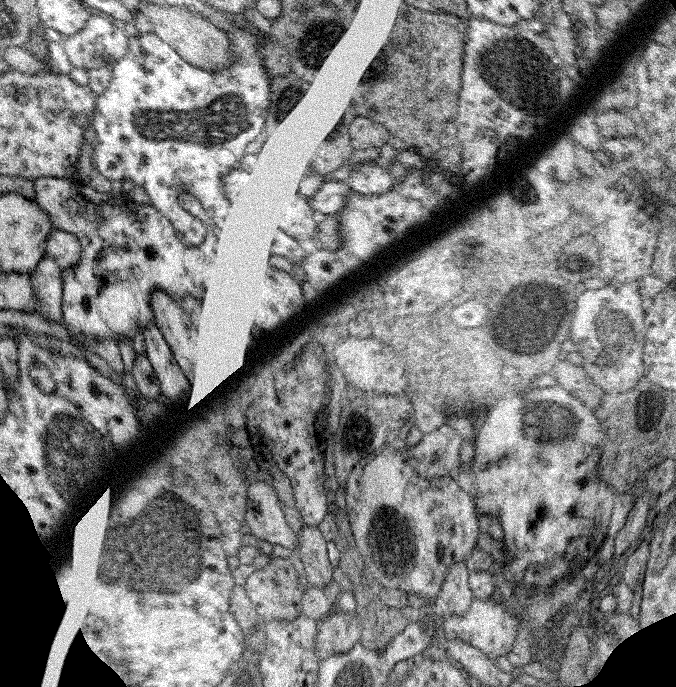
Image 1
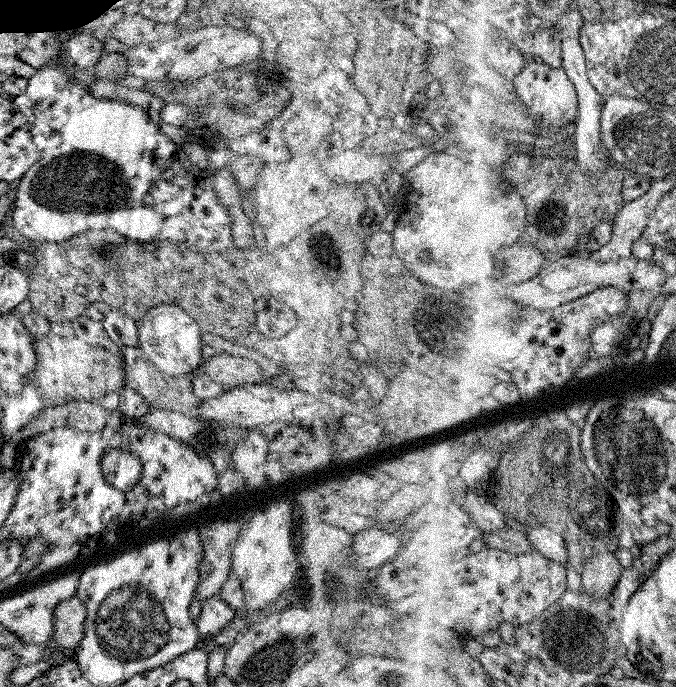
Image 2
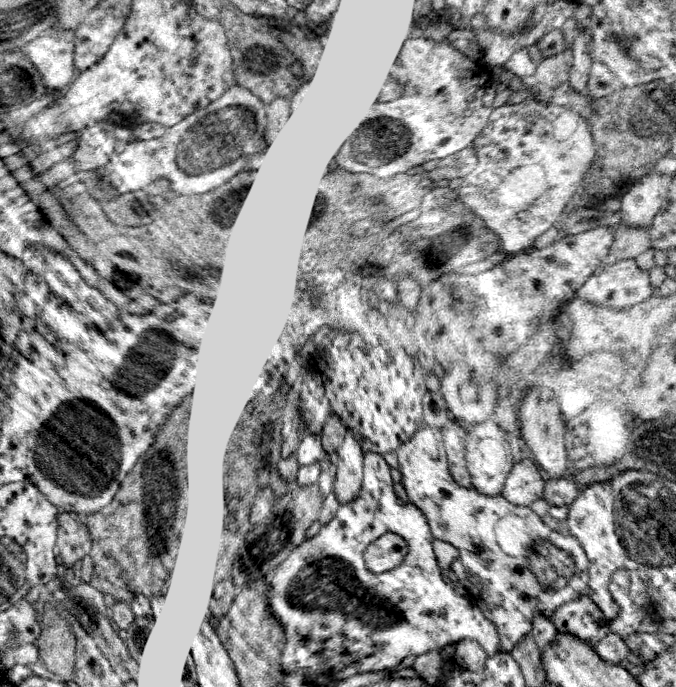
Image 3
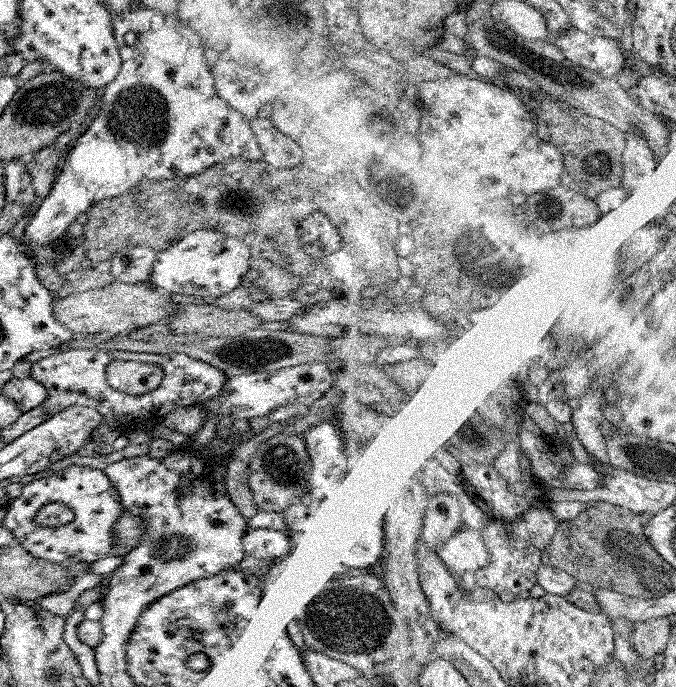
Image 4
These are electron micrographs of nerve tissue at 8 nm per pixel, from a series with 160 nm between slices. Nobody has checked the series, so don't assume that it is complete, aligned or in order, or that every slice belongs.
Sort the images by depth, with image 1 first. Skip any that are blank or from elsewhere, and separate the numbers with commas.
1, 3, 2, 4

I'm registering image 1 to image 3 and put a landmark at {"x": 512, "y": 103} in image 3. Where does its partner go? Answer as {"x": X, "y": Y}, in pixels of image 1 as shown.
{"x": 473, "y": 553}

